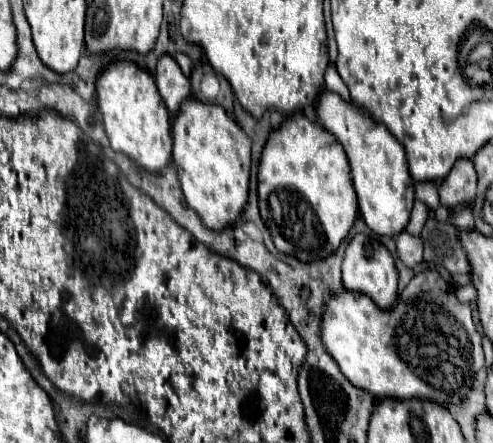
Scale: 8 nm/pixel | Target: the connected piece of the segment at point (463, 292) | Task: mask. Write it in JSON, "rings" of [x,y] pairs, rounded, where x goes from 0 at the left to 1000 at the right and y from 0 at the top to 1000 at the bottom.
{"rings":[[[957,634],[949,639],[949,643],[929,643],[925,648],[925,670],[937,679],[937,684],[953,684],[953,679],[961,679],[966,675],[966,648],[957,643]]]}

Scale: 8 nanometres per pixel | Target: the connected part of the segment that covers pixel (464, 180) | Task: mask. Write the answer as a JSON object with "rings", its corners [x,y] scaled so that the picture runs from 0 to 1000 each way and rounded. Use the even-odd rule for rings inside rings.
{"rings":[[[933,359],[892,418],[892,458],[909,472],[953,463],[966,449],[966,386],[957,363]]]}

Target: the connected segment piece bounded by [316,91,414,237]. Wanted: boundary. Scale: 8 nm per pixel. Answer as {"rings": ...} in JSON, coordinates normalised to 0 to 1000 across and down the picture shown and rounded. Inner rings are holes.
{"rings":[[[657,205],[645,228],[641,255],[649,282],[694,323],[706,350],[738,503],[767,530],[799,535],[815,526],[832,499],[840,467],[840,409],[828,386],[819,332],[775,278],[759,278],[734,242],[694,228],[682,210]]]}

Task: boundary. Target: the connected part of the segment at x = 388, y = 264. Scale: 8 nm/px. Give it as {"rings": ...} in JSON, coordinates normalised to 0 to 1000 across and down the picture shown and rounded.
{"rings":[[[718,530],[702,558],[694,594],[694,639],[702,657],[730,657],[746,666],[771,698],[791,698],[807,670],[807,612],[791,567],[755,530]]]}

